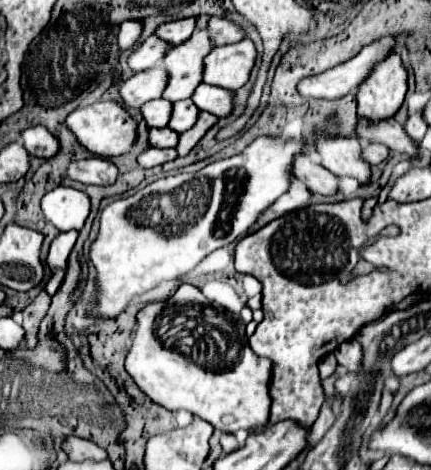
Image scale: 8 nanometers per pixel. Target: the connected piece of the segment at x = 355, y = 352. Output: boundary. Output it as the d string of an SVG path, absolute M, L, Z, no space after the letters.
M349 339L335 351L337 359L345 359L345 371L347 373L359 373L363 363L363 347L357 343L357 339Z

